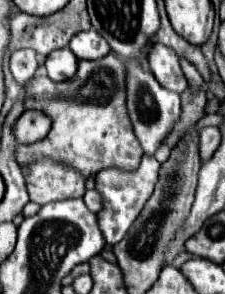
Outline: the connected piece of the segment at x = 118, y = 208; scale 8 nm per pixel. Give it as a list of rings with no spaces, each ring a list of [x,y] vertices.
[[[142,156],[140,166],[132,172],[106,168],[96,174],[96,190],[104,198],[104,210],[98,212],[98,220],[100,220],[100,228],[108,244],[118,244],[122,236],[126,236],[128,228],[134,224],[138,214],[142,212],[146,200],[152,196],[154,186],[158,182],[158,172],[160,172],[160,162],[154,156]]]

